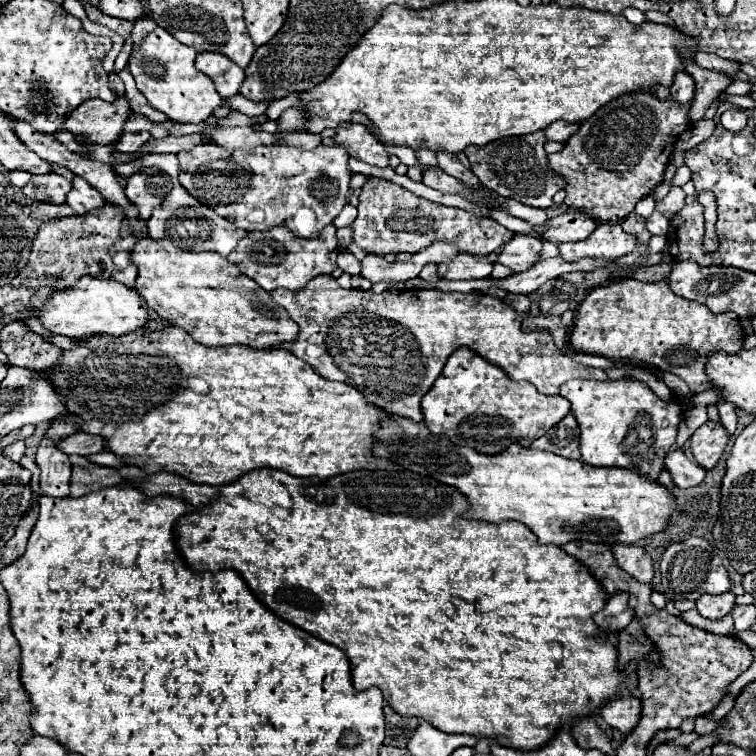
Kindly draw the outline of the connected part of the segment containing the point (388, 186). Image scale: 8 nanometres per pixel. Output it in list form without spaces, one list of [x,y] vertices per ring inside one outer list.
[[[368,178],[368,182],[362,186],[358,218],[352,224],[354,242],[366,254],[376,254],[376,256],[400,254],[400,252],[416,254],[434,242],[448,242],[458,246],[460,252],[470,252],[474,256],[488,256],[514,236],[514,232],[506,230],[496,220],[476,218],[474,214],[460,208],[446,208],[446,206],[422,208],[422,204],[428,202],[424,202],[422,198],[414,196],[412,192],[404,190],[398,184],[392,184],[382,178]]]

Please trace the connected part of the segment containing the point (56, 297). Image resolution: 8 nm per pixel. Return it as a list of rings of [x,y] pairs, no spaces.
[[[82,276],[74,282],[74,286],[52,292],[38,310],[38,320],[48,332],[70,338],[82,338],[90,334],[120,336],[142,328],[148,320],[148,308],[146,302],[134,290],[124,284],[118,284],[116,280],[98,280],[92,276]]]

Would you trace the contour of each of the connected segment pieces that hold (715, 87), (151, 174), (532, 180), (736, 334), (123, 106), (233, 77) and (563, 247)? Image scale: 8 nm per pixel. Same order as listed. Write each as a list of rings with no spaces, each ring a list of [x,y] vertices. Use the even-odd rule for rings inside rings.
[[[690,58],[684,60],[684,68],[696,80],[696,94],[694,94],[692,108],[690,108],[690,118],[692,118],[692,122],[696,122],[696,120],[704,118],[704,114],[712,106],[712,102],[730,86],[730,82],[734,78],[724,72],[704,70],[698,64],[694,64]]]
[[[140,168],[126,180],[126,196],[138,210],[142,210],[142,218],[150,218],[154,206],[162,202],[162,198],[170,192],[172,180],[160,168]]]
[[[542,130],[526,134],[526,136],[512,136],[512,138],[502,138],[496,142],[486,144],[484,148],[470,146],[466,150],[466,156],[470,160],[472,172],[478,176],[478,180],[488,186],[490,190],[518,200],[526,206],[532,208],[550,208],[552,206],[552,196],[562,190],[566,180],[558,176],[552,166],[548,164],[548,154],[544,152],[544,142],[546,136]]]
[[[624,280],[618,284],[610,286],[598,286],[588,292],[586,300],[578,306],[574,326],[568,336],[568,344],[576,352],[586,352],[586,354],[598,354],[608,360],[628,360],[636,364],[648,364],[652,368],[658,368],[662,372],[672,372],[680,376],[692,392],[702,392],[708,390],[706,386],[706,372],[704,364],[708,354],[714,350],[724,350],[728,354],[736,354],[742,348],[744,342],[744,330],[740,326],[740,320],[734,312],[724,312],[724,314],[712,314],[706,306],[678,298],[670,286],[666,286],[666,280],[646,284],[638,280]]]
[[[118,96],[114,104],[90,100],[68,114],[62,130],[82,136],[86,144],[110,144],[122,132],[128,116],[130,106],[124,96]]]
[[[210,52],[198,54],[196,68],[216,84],[216,90],[222,98],[230,98],[240,92],[240,86],[244,82],[244,70],[230,62],[230,58]]]
[[[598,224],[596,230],[582,242],[568,242],[558,244],[560,256],[566,262],[578,262],[582,258],[604,258],[614,260],[622,254],[628,254],[634,250],[634,238],[622,230],[622,226],[616,224]]]

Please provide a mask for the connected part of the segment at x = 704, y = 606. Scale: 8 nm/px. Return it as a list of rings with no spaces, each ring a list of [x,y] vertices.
[[[726,592],[722,596],[704,594],[702,598],[696,600],[696,610],[708,620],[720,620],[734,608],[734,600],[736,600],[736,594],[732,592]]]

